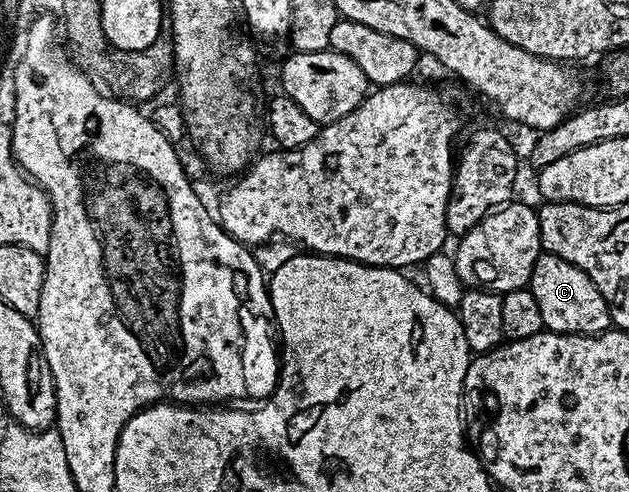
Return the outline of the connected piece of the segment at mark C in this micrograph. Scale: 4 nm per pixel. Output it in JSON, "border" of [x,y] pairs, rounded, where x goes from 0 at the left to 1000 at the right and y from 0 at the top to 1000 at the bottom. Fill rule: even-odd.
{"border":[[[860,516],[846,547],[846,563],[839,577],[846,604],[852,604],[852,620],[859,620],[859,644],[863,667],[870,673],[887,673],[892,681],[952,681],[955,673],[971,671],[970,622],[960,612],[954,587],[916,539],[897,530],[882,518]]]}

